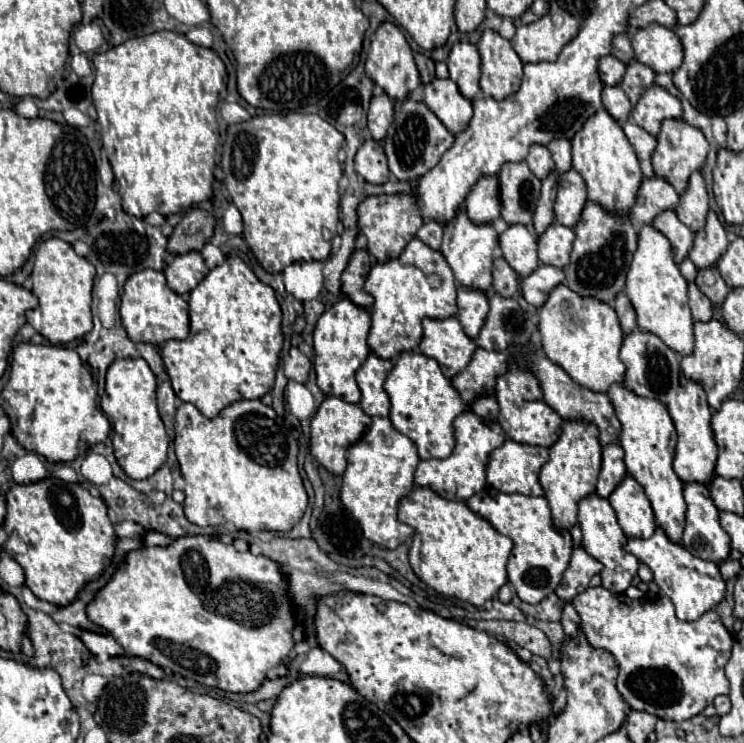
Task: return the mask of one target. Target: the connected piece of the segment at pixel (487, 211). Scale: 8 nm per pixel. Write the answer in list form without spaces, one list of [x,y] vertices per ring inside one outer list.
[[[485,176],[477,182],[477,188],[469,192],[465,202],[465,212],[475,224],[491,224],[499,218],[501,202],[497,196],[497,176]]]

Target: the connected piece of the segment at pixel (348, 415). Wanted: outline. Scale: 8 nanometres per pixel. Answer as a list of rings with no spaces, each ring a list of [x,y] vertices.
[[[327,396],[311,420],[311,454],[313,454],[313,458],[327,472],[343,474],[345,464],[347,464],[347,460],[345,460],[347,448],[363,436],[363,432],[369,424],[371,424],[371,418],[365,416],[365,412],[361,412],[361,408],[357,404],[349,404],[345,400]]]

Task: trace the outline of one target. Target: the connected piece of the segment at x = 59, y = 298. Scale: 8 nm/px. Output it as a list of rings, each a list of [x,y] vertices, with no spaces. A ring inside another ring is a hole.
[[[49,238],[41,242],[35,254],[35,266],[31,272],[32,292],[39,298],[38,307],[26,312],[29,323],[39,334],[45,336],[51,344],[67,344],[83,334],[91,332],[91,288],[93,288],[95,268],[85,258],[77,256],[73,246]]]

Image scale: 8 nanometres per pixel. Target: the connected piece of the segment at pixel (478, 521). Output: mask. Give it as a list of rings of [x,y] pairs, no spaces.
[[[415,486],[411,494],[401,500],[399,520],[415,530],[409,564],[417,578],[435,592],[483,606],[507,584],[507,560],[513,542],[499,534],[487,520],[473,514],[465,502],[451,502],[429,488]]]

